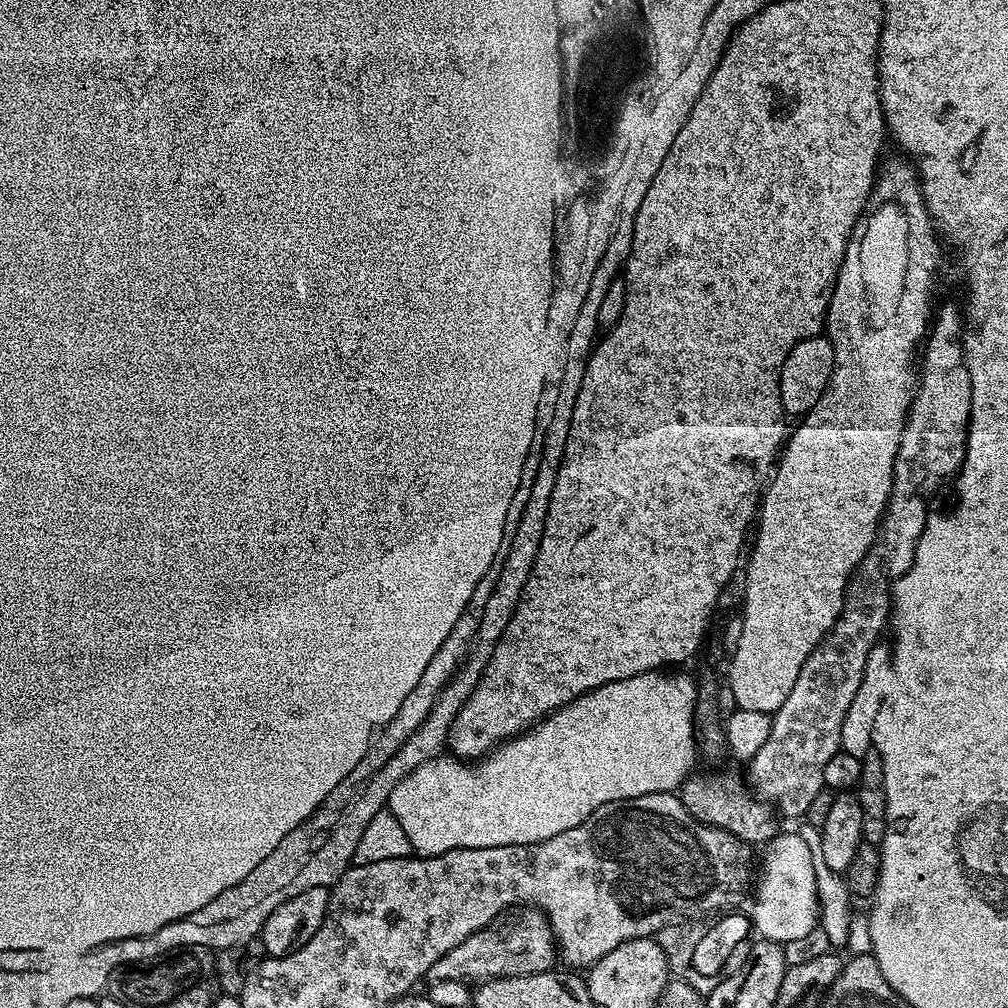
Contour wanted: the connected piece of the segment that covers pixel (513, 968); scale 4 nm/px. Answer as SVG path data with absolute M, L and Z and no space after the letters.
M528 906L523 910L512 910L501 915L482 930L470 934L470 938L466 938L466 942L460 942L458 946L454 946L454 950L442 954L442 958L438 958L438 962L434 962L434 966L430 966L427 979L432 982L453 980L465 983L471 982L470 980L476 980L475 982L497 980L503 976L533 976L539 972L549 971L553 967L551 964L557 963L557 960L558 949L552 929L546 923L542 912L535 907Z

